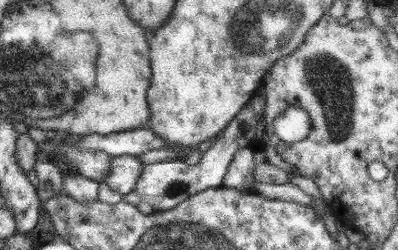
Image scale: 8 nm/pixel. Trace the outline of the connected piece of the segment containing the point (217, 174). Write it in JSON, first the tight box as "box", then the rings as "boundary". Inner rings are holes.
{"box":[123,103,257,212],"boundary":[[[247,103],[246,106],[239,111],[239,115],[235,115],[231,119],[222,133],[218,135],[218,138],[200,156],[200,161],[197,164],[189,167],[189,165],[185,165],[182,159],[145,164],[140,169],[135,187],[131,189],[128,195],[124,195],[123,200],[134,206],[139,205],[139,203],[147,203],[155,212],[167,211],[200,191],[220,187],[223,176],[229,169],[230,162],[236,152],[243,147],[256,143],[255,125],[257,123],[255,122],[255,115],[253,115],[251,105]]]}

